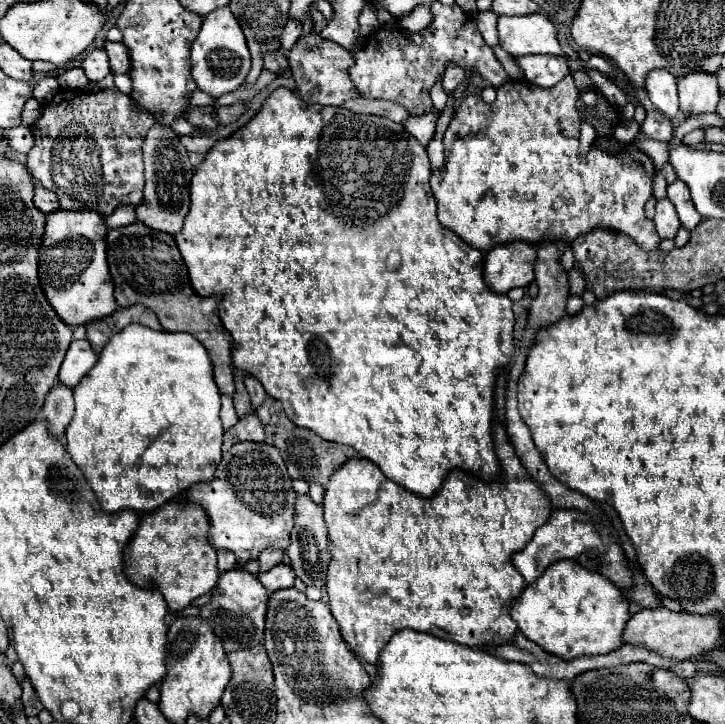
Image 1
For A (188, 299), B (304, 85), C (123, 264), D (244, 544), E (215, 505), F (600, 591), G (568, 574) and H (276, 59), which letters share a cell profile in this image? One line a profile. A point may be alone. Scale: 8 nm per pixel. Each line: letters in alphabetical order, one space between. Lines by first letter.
A C
B
D E
F G
H

